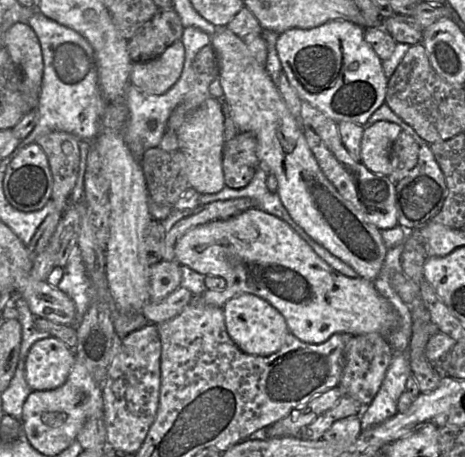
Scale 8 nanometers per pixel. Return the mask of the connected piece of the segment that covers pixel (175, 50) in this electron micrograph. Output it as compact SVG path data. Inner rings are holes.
M176 41L157 58L133 63L131 84L145 94L164 94L179 80L184 61L184 45L181 41Z

